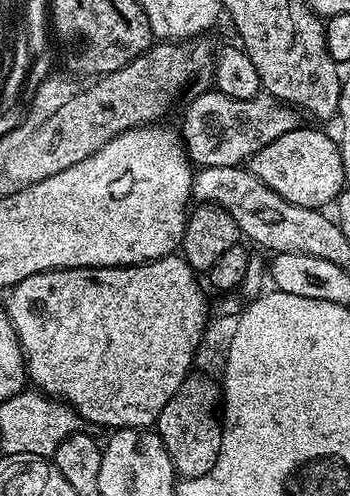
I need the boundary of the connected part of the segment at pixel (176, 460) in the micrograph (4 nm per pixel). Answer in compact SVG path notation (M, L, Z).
M196 374L186 376L179 386L179 390L175 390L175 394L171 394L171 402L167 402L167 406L163 406L155 425L155 431L163 442L173 463L174 473L178 477L187 480L199 478L203 474L207 474L207 470L211 470L211 466L215 464L220 450L222 417L219 413L221 411L222 385L216 379L213 381L209 376L196 376Z

